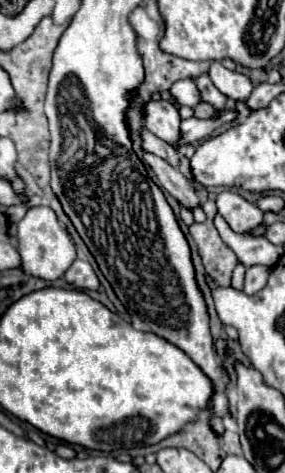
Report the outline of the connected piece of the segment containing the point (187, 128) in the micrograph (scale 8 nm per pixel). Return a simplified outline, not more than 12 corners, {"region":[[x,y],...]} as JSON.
{"region":[[237,110],[181,122],[181,142],[205,140],[215,128],[237,118]]}

